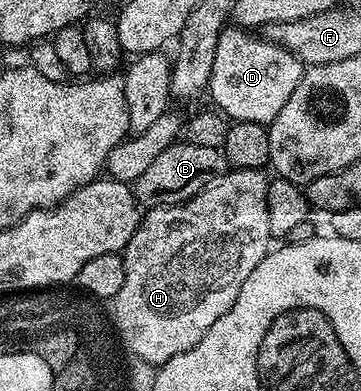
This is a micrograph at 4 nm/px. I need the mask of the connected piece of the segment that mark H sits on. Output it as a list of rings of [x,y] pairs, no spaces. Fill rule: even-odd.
[[[242,168],[226,170],[190,200],[184,200],[182,204],[163,204],[159,208],[150,208],[142,215],[140,226],[135,230],[131,242],[127,242],[127,246],[123,249],[125,273],[123,274],[123,286],[119,289],[120,300],[117,302],[117,316],[125,340],[128,340],[129,345],[140,352],[141,356],[149,360],[170,360],[175,358],[175,354],[183,354],[183,350],[191,350],[191,346],[195,346],[195,342],[199,342],[199,338],[203,338],[203,334],[207,334],[207,330],[211,330],[211,326],[215,326],[215,322],[219,322],[219,318],[223,318],[223,314],[231,310],[235,298],[239,298],[239,290],[243,282],[247,282],[247,274],[251,274],[251,270],[259,266],[261,259],[269,255],[271,251],[271,243],[269,244],[271,222],[267,206],[269,180],[267,176],[264,176],[265,174],[261,170],[243,170]]]

